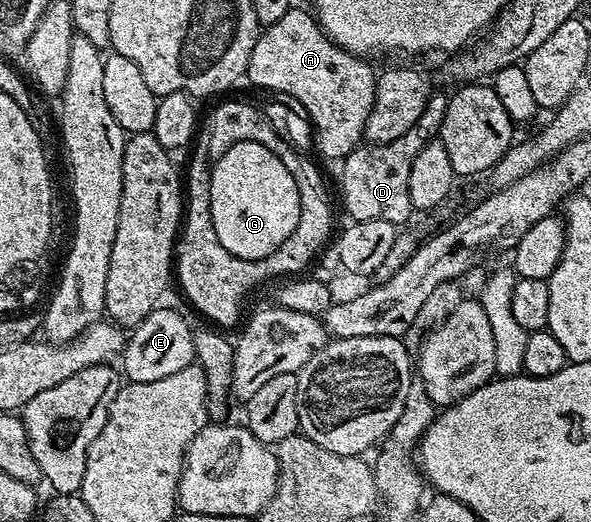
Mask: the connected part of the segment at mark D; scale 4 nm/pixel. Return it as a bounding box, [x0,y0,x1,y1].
[340,91,449,226]

